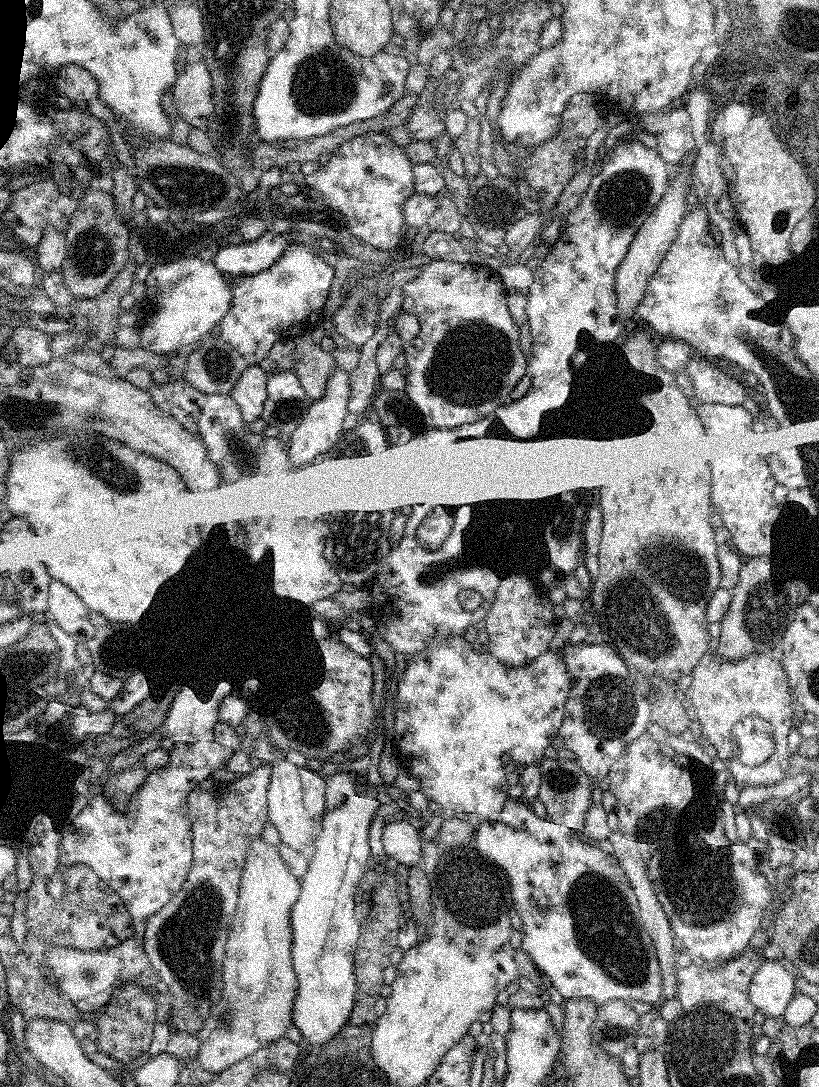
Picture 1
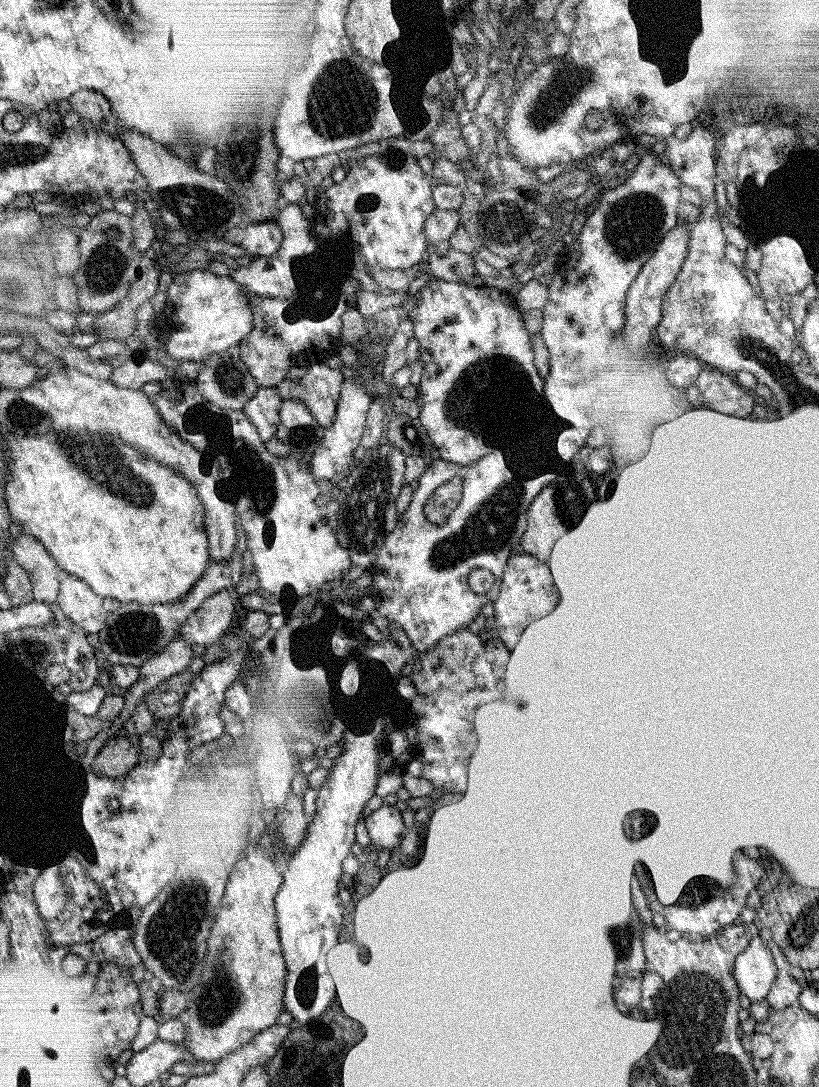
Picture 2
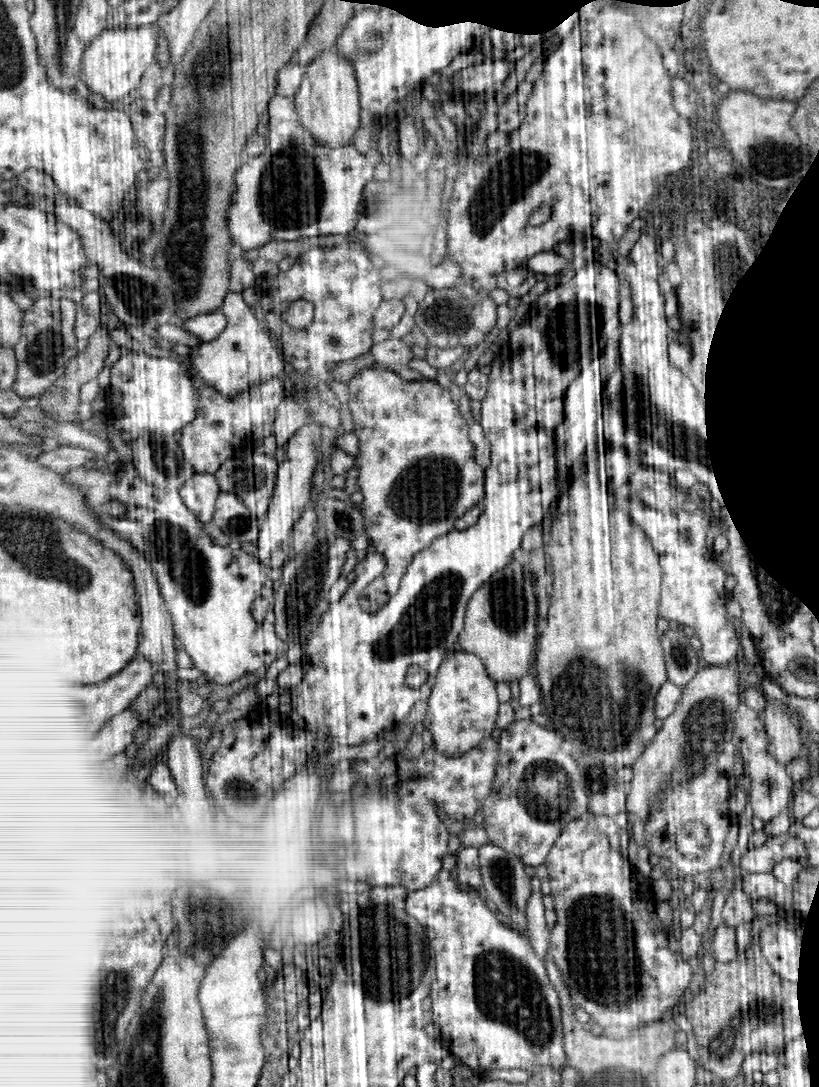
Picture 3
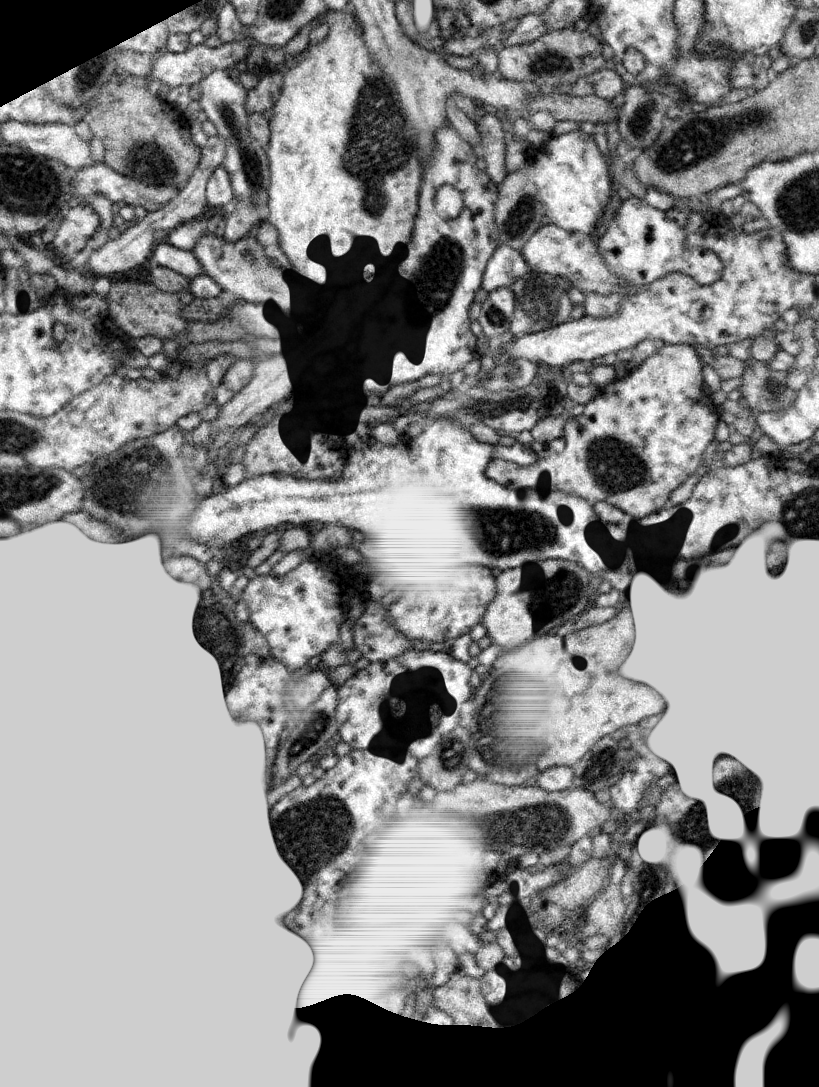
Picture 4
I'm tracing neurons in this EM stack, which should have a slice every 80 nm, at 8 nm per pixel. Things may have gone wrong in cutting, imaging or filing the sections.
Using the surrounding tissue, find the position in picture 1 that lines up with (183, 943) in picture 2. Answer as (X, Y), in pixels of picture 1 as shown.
(197, 953)

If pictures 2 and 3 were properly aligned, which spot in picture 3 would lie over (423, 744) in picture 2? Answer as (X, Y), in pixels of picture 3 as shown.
(352, 836)

